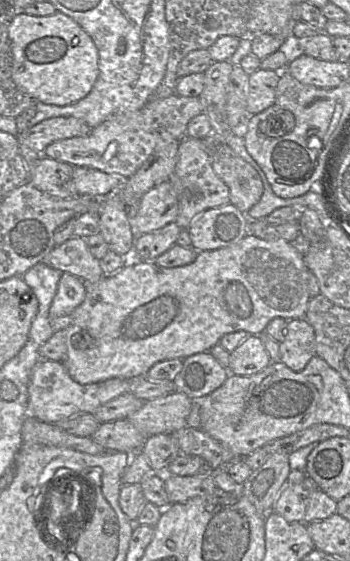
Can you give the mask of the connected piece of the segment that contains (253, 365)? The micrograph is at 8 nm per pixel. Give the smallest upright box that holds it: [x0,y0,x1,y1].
[229,335,271,376]

